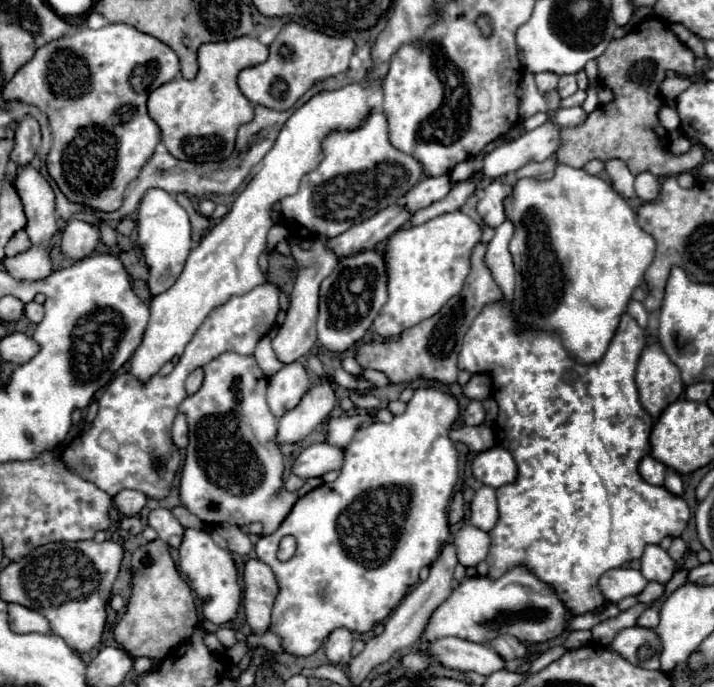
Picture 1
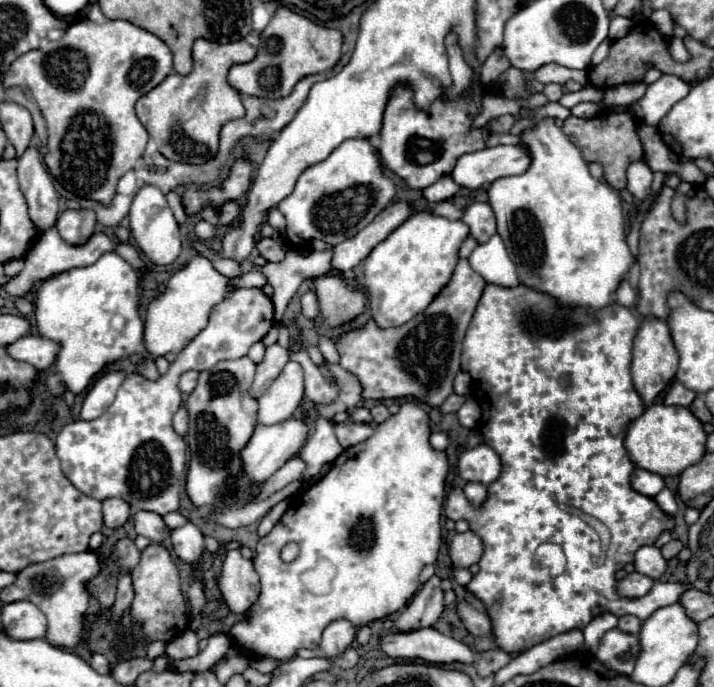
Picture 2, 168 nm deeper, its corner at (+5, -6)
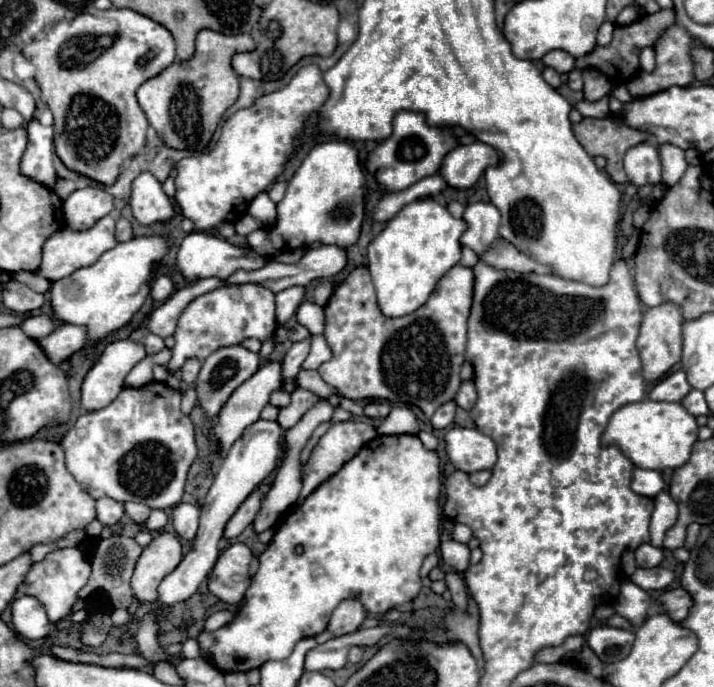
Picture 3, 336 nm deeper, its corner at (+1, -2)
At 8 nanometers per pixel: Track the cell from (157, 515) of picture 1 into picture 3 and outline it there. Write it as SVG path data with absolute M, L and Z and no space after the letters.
M132 501L124 503L124 511L126 511L126 515L128 515L132 521L136 521L138 525L142 525L142 523L148 519L148 515L150 515L150 507L146 507L146 505L142 505L142 503L132 503Z

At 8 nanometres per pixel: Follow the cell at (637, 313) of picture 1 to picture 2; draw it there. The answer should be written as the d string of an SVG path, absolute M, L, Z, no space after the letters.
M622 281L618 291L616 291L616 303L622 305L622 307L628 307L632 309L634 303L636 303L636 291L628 285L628 281Z

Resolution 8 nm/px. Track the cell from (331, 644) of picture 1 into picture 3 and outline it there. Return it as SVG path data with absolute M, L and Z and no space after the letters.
M344 599L332 613L328 629L334 633L334 637L346 635L346 633L356 631L364 619L366 619L366 611L360 599Z

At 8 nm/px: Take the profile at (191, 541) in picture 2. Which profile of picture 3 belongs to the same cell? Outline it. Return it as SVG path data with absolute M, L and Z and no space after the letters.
M178 503L172 509L172 523L180 537L186 541L192 541L198 531L198 519L200 519L200 507L192 503Z

